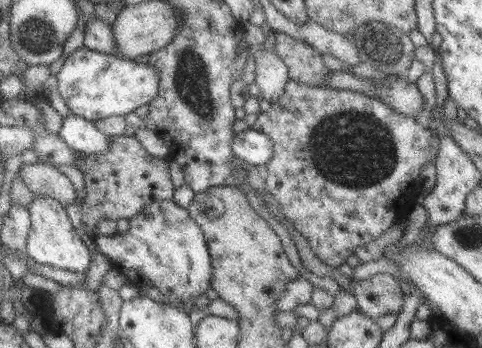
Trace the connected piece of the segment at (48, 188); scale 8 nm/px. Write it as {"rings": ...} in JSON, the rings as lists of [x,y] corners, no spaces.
{"rings":[[[40,161],[22,163],[17,175],[35,195],[49,196],[62,204],[76,202],[76,192],[70,180],[52,165]]]}

